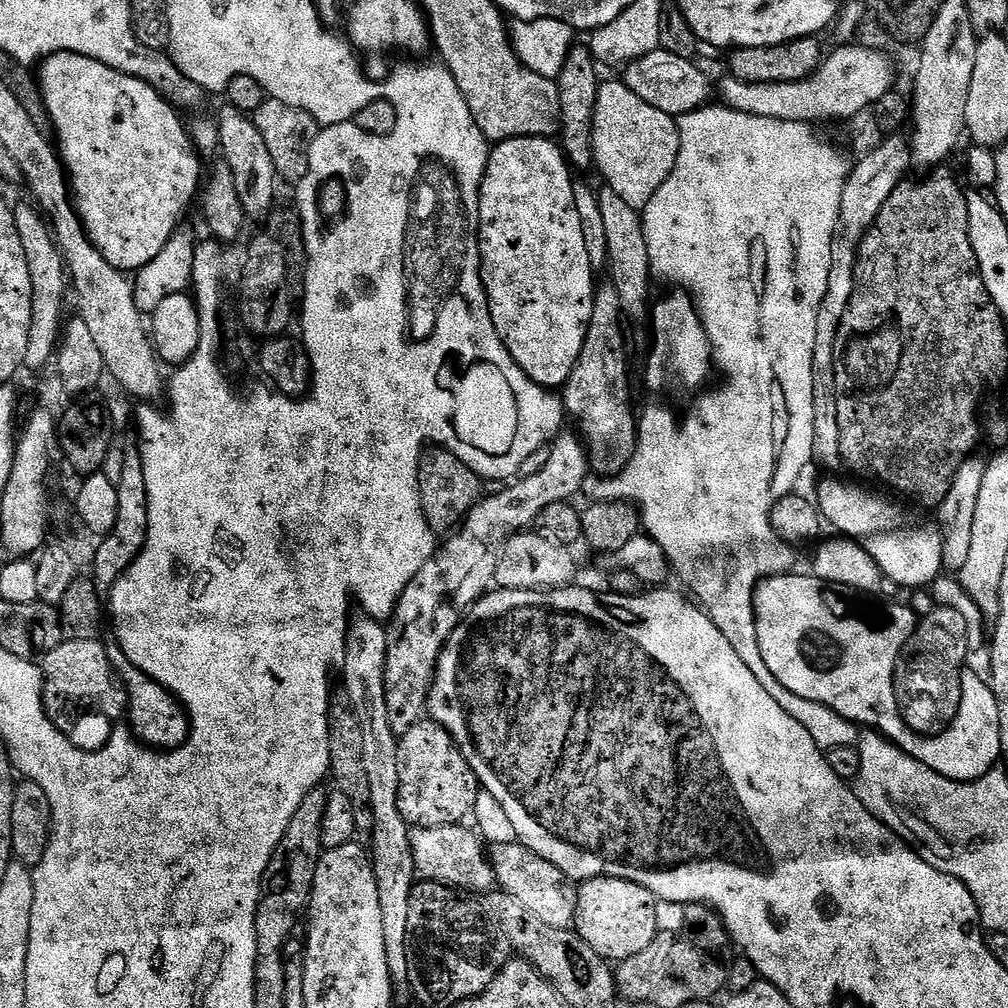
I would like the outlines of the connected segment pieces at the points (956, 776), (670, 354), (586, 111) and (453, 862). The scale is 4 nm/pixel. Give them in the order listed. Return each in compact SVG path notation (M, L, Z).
M813 574L794 575L769 576L768 579L760 581L753 598L758 650L762 650L762 662L766 662L777 684L800 698L810 698L810 702L818 702L836 711L854 725L878 730L890 744L903 745L905 749L914 750L918 762L930 766L930 770L942 774L947 780L981 780L987 772L997 767L996 760L1001 759L998 702L994 702L992 688L984 676L975 676L971 670L966 671L966 668L956 668L956 706L962 700L963 690L964 708L960 711L960 720L956 720L956 728L952 728L952 732L948 732L944 740L916 740L916 736L908 736L908 732L904 732L904 724L896 720L896 704L892 704L892 663L898 660L895 664L898 666L900 682L900 664L904 664L901 651L906 642L910 642L918 623L918 615L916 616L914 609L903 608L896 600L879 600L880 596L871 592L822 581Z
M672 290L669 296L657 299L650 308L652 320L652 353L648 356L648 365L644 368L644 380L660 392L671 384L682 388L703 389L714 373L712 343L706 334L704 324L696 313L696 305L691 296L683 290Z
M574 46L566 58L566 66L562 66L562 74L556 77L558 86L558 106L560 107L560 130L558 143L571 167L592 168L594 164L594 142L592 127L594 126L594 110L598 102L598 90L602 83L601 69L595 56L587 47Z
M447 824L441 828L412 828L410 846L414 854L414 866L421 881L433 880L473 894L488 892L494 888L494 877L486 844L473 829L460 824Z

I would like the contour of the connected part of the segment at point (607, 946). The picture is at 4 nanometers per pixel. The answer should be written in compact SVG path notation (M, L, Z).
M596 876L593 880L583 881L575 889L575 893L574 931L605 960L619 962L626 958L634 958L634 954L642 954L642 950L646 950L646 946L650 946L650 942L656 937L658 931L655 924L657 899L653 892L646 890L646 886L638 886L638 882L619 880L613 876Z

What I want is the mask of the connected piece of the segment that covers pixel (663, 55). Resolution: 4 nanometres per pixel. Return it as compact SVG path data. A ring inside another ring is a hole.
M657 50L627 65L623 69L622 83L638 94L642 102L650 102L654 110L679 118L705 107L711 101L708 99L714 96L714 84L708 81L707 74L698 65L686 58L678 58L678 54Z

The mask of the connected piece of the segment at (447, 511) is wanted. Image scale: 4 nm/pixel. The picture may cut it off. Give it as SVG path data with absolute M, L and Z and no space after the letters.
M429 447L420 458L420 505L432 531L448 534L459 528L468 517L468 511L482 498L480 484L482 477L447 448Z

